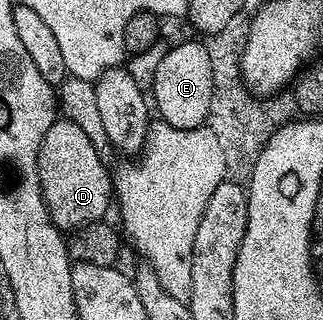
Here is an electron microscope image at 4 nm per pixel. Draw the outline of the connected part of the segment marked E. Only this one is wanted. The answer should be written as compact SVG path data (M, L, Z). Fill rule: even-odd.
M203 42L197 43L180 43L169 46L166 57L162 57L162 62L158 64L158 70L154 72L154 81L150 88L150 99L154 104L156 111L161 120L170 125L174 125L174 129L182 129L183 131L192 131L195 127L203 127L207 124L208 114L210 113L210 93L214 89L214 81L212 80L212 70L210 69L210 56L206 53Z

